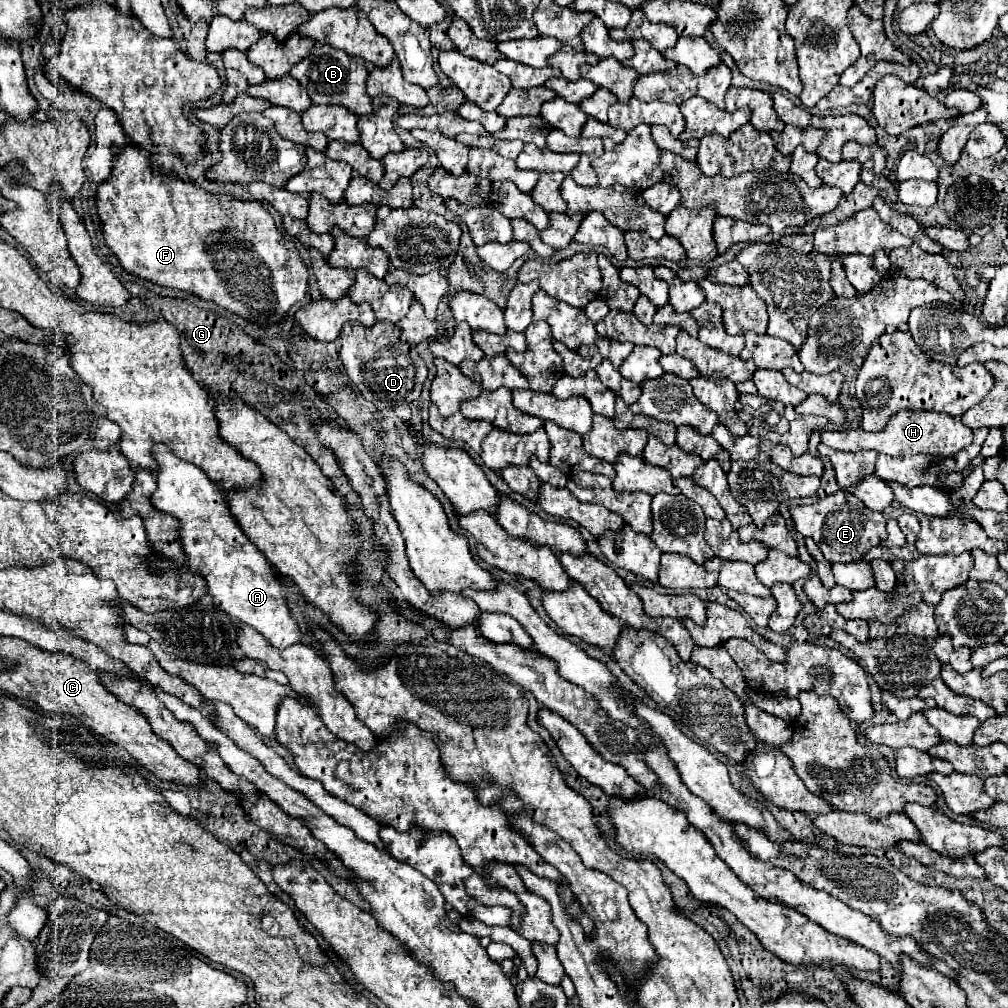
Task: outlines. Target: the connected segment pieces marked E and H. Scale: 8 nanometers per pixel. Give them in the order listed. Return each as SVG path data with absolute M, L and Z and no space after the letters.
M839 489L837 493L827 495L825 499L819 499L813 505L793 505L789 507L789 513L795 521L797 531L803 537L811 537L829 563L859 561L871 547L887 539L883 513L869 511L865 503L861 503L845 489Z
M897 411L893 419L881 429L881 433L867 433L863 429L845 429L845 431L823 431L821 443L829 445L835 451L865 451L873 449L879 453L887 453L893 457L909 457L917 453L927 453L927 455L955 455L959 449L967 447L973 441L973 433L969 427L961 423L961 419L945 415L945 413L935 413L935 411Z

